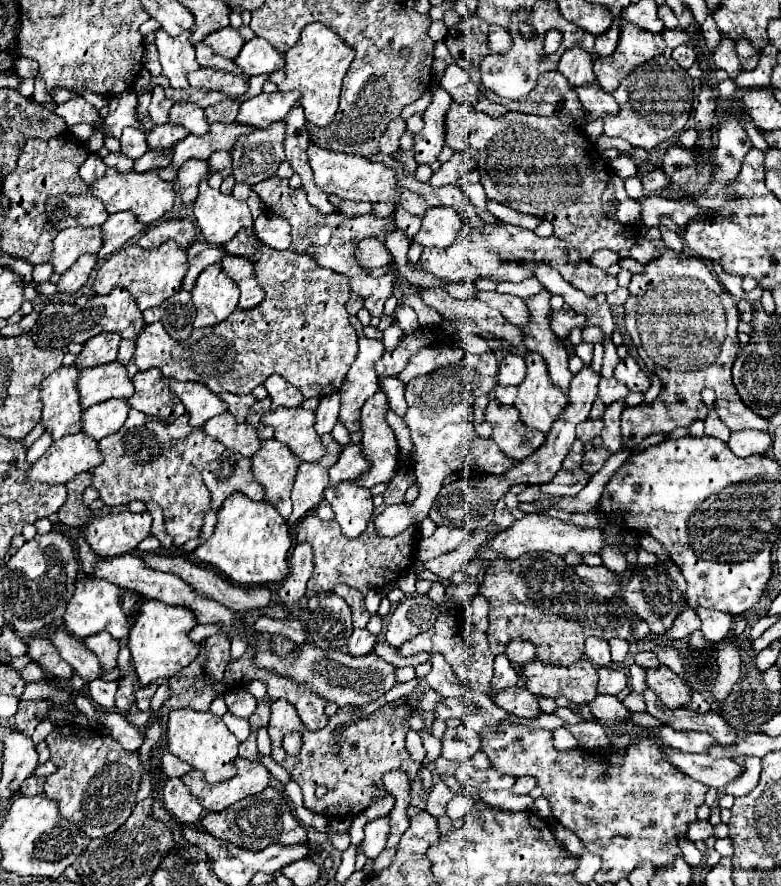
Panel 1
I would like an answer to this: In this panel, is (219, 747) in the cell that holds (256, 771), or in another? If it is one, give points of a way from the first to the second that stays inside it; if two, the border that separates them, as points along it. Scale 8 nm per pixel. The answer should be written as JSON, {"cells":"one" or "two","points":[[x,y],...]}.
{"cells":"two","points":[[193,769],[203,773],[206,782],[221,782],[236,775],[235,759],[237,757]]}

